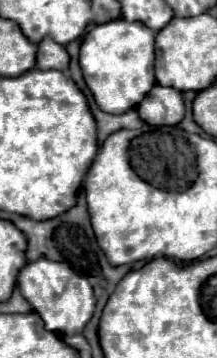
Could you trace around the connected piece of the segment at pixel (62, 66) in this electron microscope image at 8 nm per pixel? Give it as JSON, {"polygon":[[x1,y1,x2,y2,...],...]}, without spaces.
{"polygon":[[43,38,43,42,39,42,39,50,37,50,37,68,67,72,67,66,69,66,67,50,63,46,59,46,57,42,53,42,51,38]]}

